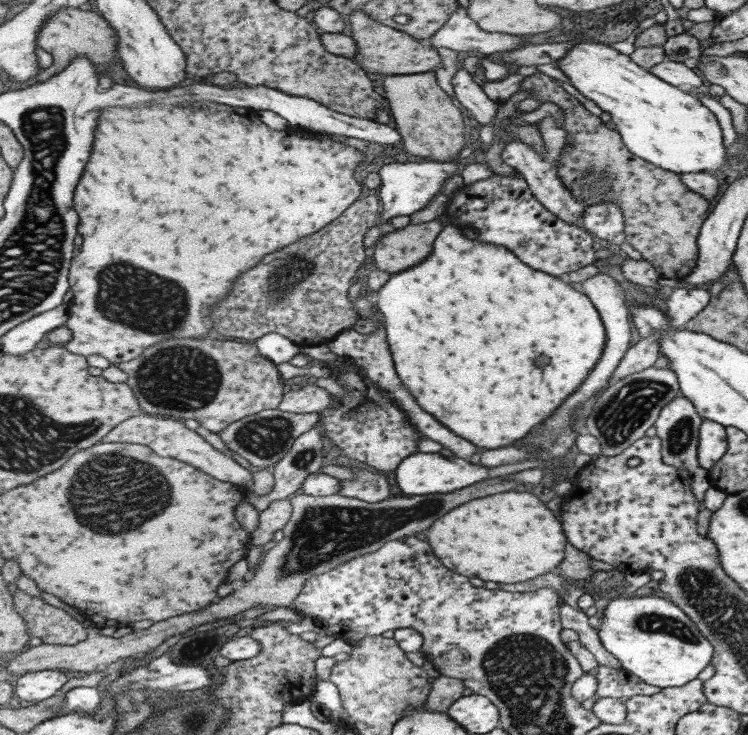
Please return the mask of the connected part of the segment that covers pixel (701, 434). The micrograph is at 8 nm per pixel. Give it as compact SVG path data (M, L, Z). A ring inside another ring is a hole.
M703 419L698 430L697 460L706 471L723 456L726 451L724 426L711 420Z

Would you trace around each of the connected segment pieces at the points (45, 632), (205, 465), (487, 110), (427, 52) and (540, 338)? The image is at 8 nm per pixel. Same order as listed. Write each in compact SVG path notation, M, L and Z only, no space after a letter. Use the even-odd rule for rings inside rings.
M16 590L13 594L15 612L27 622L27 629L32 636L39 637L45 644L75 645L87 640L87 630L79 620L69 616L65 610L47 604L40 597L33 597L29 592Z
M143 412L139 416L133 416L133 418L125 420L125 422L119 424L117 428L113 428L100 442L143 444L151 447L157 454L165 458L177 458L183 462L187 462L187 464L195 466L195 468L223 482L232 482L242 488L250 488L253 486L253 474L249 469L245 469L239 462L235 462L230 454L225 455L223 452L219 452L219 450L213 448L213 446L211 446L205 438L201 438L195 430L189 430L183 423L183 420Z
M457 69L450 83L455 98L462 107L470 111L480 126L493 124L500 104L486 93L484 87L473 80L467 70Z
M356 10L351 13L348 21L353 40L358 46L355 59L357 62L362 62L362 65L372 73L414 75L435 71L441 66L441 56L437 50L434 50L434 45L429 44L428 41L413 39L413 36L406 32L377 22L365 10Z
M453 224L444 227L434 246L435 252L432 252L431 258L425 260L425 264L413 266L413 270L410 268L393 274L389 282L377 292L376 305L384 316L384 328L387 330L386 334L389 334L389 344L395 356L399 378L409 386L411 394L421 404L421 408L433 414L439 422L443 422L455 434L461 434L463 438L475 442L475 446L489 450L509 446L525 438L535 426L543 424L551 416L551 412L563 406L563 402L577 392L581 384L589 378L591 370L599 364L607 344L605 323L601 313L587 294L577 292L571 284L557 280L557 276L553 274L529 268L528 264L523 264L513 254L513 250L507 250L495 244L481 244L481 242L469 240L463 236L459 227Z

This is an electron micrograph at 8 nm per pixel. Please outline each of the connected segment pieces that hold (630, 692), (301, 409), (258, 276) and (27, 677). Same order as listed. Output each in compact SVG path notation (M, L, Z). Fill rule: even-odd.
M599 665L594 675L598 680L597 696L603 698L623 698L626 696L653 695L661 690L658 686L647 686L637 676L629 674L627 670L617 670L611 666Z
M309 384L298 391L287 391L278 409L293 414L319 413L333 403L333 396L325 388Z
M369 195L354 202L341 217L319 232L305 236L305 239L285 250L269 254L257 268L249 270L249 274L237 280L231 298L221 302L219 310L213 312L212 317L216 322L213 332L223 337L246 342L254 342L270 332L278 332L294 340L300 346L313 346L313 344L327 343L333 340L339 332L352 329L359 318L349 300L351 278L355 276L355 272L367 258L363 238L369 232L369 228L373 228L379 222L379 215L383 210L381 204L379 197Z
M57 669L30 672L21 675L17 680L16 694L23 699L23 703L35 703L57 695L67 682L69 676Z

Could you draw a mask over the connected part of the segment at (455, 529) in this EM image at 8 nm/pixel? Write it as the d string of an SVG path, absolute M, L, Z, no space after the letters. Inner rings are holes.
M529 490L467 502L439 518L426 536L447 568L471 578L509 584L559 571L568 543L559 515Z

